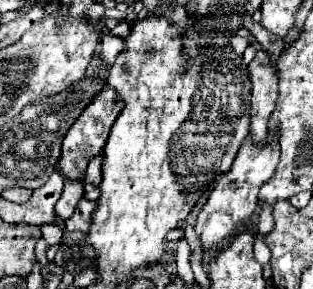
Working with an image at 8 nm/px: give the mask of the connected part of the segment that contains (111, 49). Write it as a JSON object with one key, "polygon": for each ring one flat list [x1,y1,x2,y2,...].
{"polygon":[[104,35,100,47,102,47,102,53,100,53,100,59,106,67,110,67,114,63,114,59,118,57,118,53,122,51,122,39,116,37,116,35]]}

